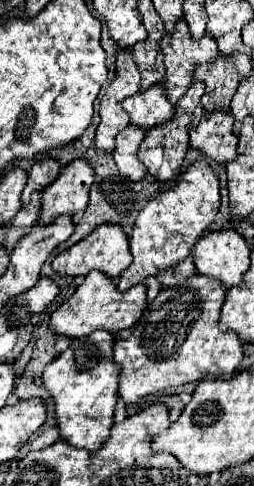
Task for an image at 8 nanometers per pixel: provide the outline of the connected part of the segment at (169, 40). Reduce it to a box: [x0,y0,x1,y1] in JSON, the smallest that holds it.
[160,19,220,105]

